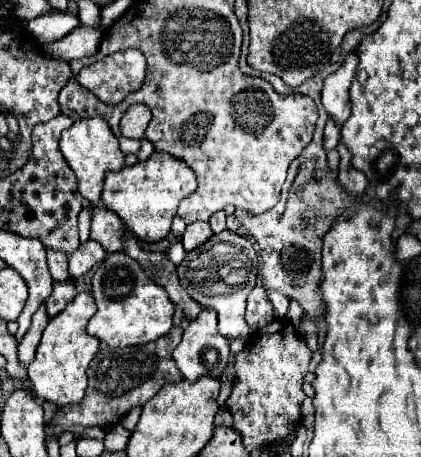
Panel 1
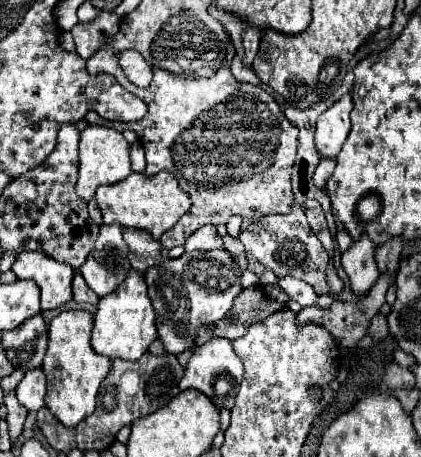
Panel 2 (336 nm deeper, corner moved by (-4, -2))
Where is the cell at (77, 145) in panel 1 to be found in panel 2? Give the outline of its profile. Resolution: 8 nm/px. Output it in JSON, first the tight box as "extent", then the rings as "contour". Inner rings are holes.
{"extent":[76,125,132,201],"contour":[[[88,125],[80,133],[80,137],[82,137],[80,139],[80,177],[76,183],[76,193],[88,201],[94,197],[96,187],[118,183],[132,173],[132,169],[130,169],[130,145],[122,137],[122,133],[118,133],[116,129],[110,129],[110,127]]]}

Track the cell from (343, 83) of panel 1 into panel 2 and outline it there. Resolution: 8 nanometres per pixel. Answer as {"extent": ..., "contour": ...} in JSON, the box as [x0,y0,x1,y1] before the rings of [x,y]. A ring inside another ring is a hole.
{"extent":[316,95,352,159],"contour":[[[344,95],[326,113],[322,113],[322,117],[318,117],[316,149],[322,157],[336,159],[336,155],[340,153],[350,131],[350,111],[352,111],[352,97]]]}

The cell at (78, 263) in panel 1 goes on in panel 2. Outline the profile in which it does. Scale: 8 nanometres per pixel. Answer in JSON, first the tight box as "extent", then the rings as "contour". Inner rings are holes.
{"extent":[78,225,130,297],"contour":[[[102,225],[96,247],[78,269],[88,287],[104,297],[112,293],[130,273],[128,245],[122,239],[122,225]]]}

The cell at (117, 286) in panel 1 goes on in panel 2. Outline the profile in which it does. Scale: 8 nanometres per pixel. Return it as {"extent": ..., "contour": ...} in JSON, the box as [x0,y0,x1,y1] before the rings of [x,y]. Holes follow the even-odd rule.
{"extent":[90,271,158,359],"contour":[[[130,271],[126,281],[110,295],[102,297],[98,303],[98,311],[94,317],[94,329],[90,345],[96,353],[106,355],[110,359],[140,359],[148,345],[158,337],[156,333],[156,313],[152,309],[146,281],[140,273]]]}

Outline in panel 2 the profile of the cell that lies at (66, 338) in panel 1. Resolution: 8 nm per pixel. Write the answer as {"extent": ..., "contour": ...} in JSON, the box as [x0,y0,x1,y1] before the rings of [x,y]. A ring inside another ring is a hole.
{"extent":[42,311,112,427],"contour":[[[62,311],[50,321],[50,327],[48,327],[48,335],[50,335],[48,351],[42,363],[42,369],[48,381],[46,407],[66,427],[74,427],[84,417],[94,413],[98,389],[112,367],[112,361],[108,357],[94,353],[94,349],[90,347],[92,321],[94,319],[88,311]]]}

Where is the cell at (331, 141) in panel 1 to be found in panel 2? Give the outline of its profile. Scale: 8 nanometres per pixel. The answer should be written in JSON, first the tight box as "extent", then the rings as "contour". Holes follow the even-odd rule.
{"extent":[314,159,336,189],"contour":[[[320,159],[320,163],[318,163],[318,167],[316,167],[316,171],[314,171],[314,185],[318,187],[318,189],[324,189],[324,185],[326,185],[326,181],[332,177],[332,173],[334,173],[334,167],[336,167],[336,161],[334,159]]]}

